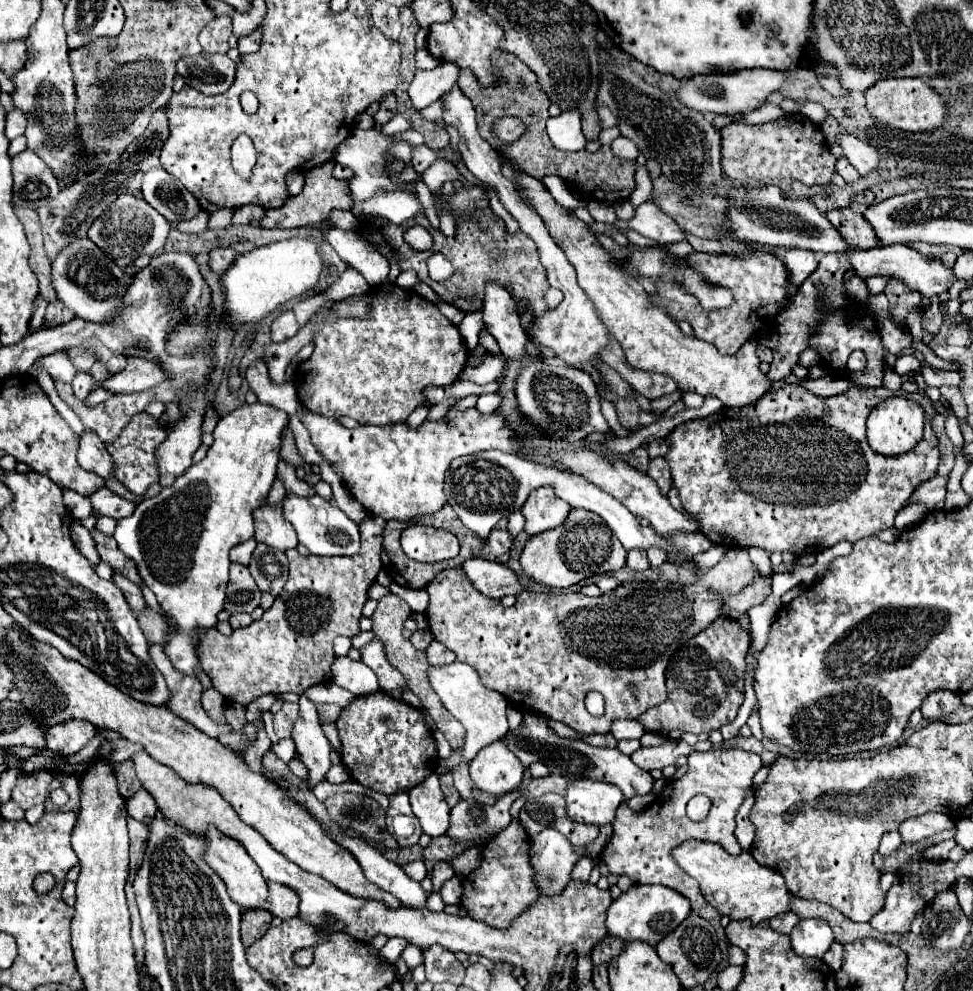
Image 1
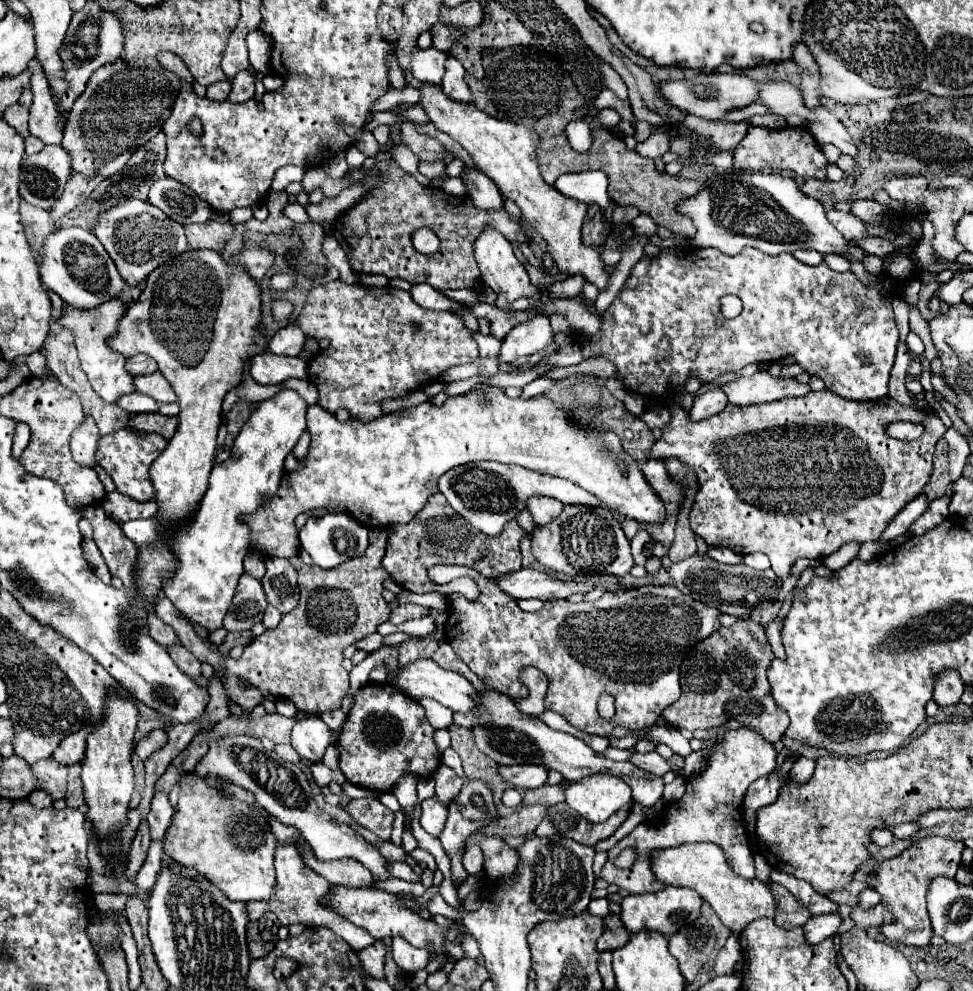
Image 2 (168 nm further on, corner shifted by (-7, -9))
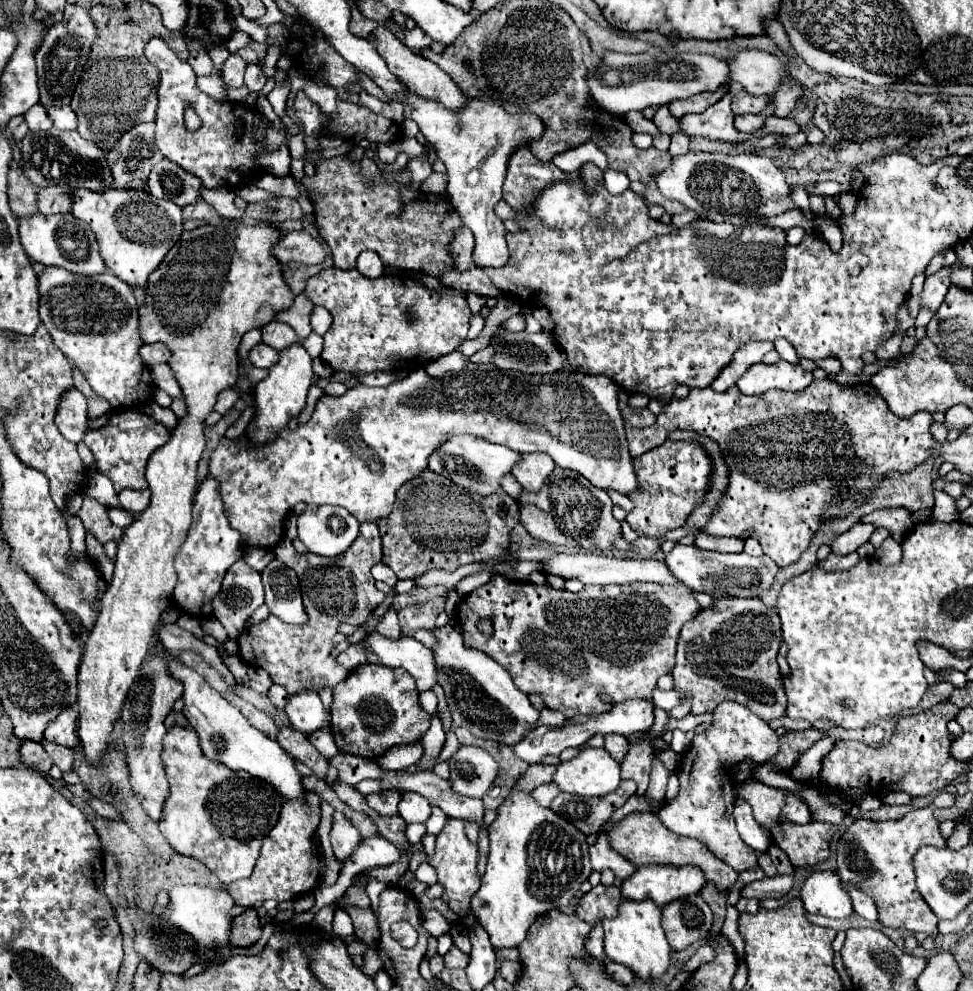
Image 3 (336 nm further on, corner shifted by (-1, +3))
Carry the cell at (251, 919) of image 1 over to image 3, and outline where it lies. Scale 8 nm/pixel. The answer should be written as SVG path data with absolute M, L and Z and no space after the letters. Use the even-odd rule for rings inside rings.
M248 908L232 920L232 946L252 946L260 940L262 926L258 922L256 908Z

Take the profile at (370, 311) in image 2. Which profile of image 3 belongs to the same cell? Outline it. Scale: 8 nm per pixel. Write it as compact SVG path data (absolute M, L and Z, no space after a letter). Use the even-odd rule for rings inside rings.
M328 268L328 270L322 270L318 272L316 276L312 276L306 284L306 290L304 294L308 296L308 300L314 304L314 306L322 306L326 308L330 314L332 314L332 326L330 330L324 334L324 348L322 348L322 362L328 364L334 372L350 372L350 374L370 374L370 372L376 372L376 370L408 370L410 366L422 366L422 362L430 362L438 356L446 356L450 352L454 352L466 338L468 338L468 320L470 320L470 308L466 304L466 296L460 292L460 290L442 290L442 292L430 292L422 286L418 286L418 282L414 282L408 274L384 274L380 278L366 278L362 276L358 270L340 270L340 268ZM412 308L414 310L414 322L406 320L406 310Z

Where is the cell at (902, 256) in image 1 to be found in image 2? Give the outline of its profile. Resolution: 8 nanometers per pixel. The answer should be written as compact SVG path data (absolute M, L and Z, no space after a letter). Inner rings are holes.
M722 172L706 180L702 190L678 200L678 208L696 226L692 246L718 248L724 254L738 254L742 248L758 248L766 254L812 248L822 254L842 252L848 260L864 258L864 250L848 248L846 238L828 222L824 206L806 196L790 176L762 172Z

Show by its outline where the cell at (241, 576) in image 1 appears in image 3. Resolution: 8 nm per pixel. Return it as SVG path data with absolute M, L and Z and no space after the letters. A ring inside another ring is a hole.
M238 560L228 568L222 590L214 598L214 616L226 628L230 638L238 638L244 630L244 622L264 602L264 590L260 572Z

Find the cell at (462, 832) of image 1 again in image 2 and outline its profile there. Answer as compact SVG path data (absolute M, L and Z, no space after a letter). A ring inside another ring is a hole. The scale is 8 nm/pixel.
M466 782L460 790L460 794L456 796L458 802L458 810L468 818L468 820L486 820L486 818L494 818L496 816L496 808L494 808L494 798L492 798L492 790L490 786L486 786L486 782Z

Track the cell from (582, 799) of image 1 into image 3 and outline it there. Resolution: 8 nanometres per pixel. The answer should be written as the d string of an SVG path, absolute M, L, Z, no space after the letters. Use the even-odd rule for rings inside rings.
M586 748L576 758L558 764L554 782L568 794L606 796L622 782L620 764L604 748Z

